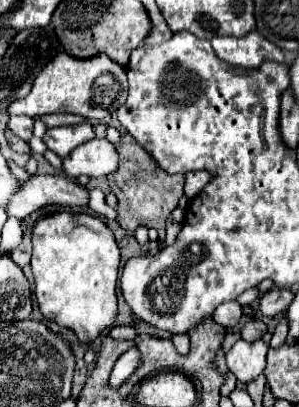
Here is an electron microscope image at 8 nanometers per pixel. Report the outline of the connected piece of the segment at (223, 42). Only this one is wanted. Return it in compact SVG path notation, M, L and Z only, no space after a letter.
M251 31L245 37L213 37L211 41L217 57L235 67L255 69L265 59L283 63L283 51L271 41L261 37L261 33Z

